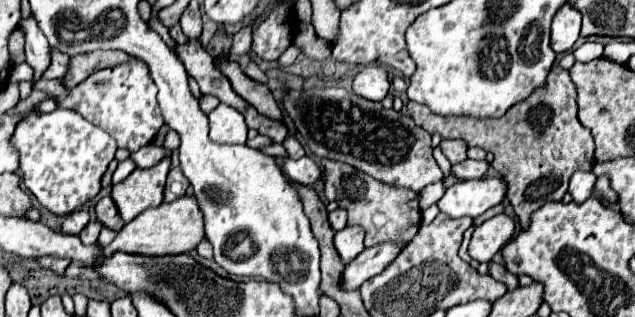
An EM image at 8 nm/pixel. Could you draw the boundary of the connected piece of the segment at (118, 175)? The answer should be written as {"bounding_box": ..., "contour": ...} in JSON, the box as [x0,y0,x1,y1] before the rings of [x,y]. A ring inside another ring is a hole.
{"bounding_box":[112,158,136,185],"contour":[[[130,158],[123,162],[120,162],[113,173],[112,184],[115,185],[123,181],[136,167],[136,164]]]}

